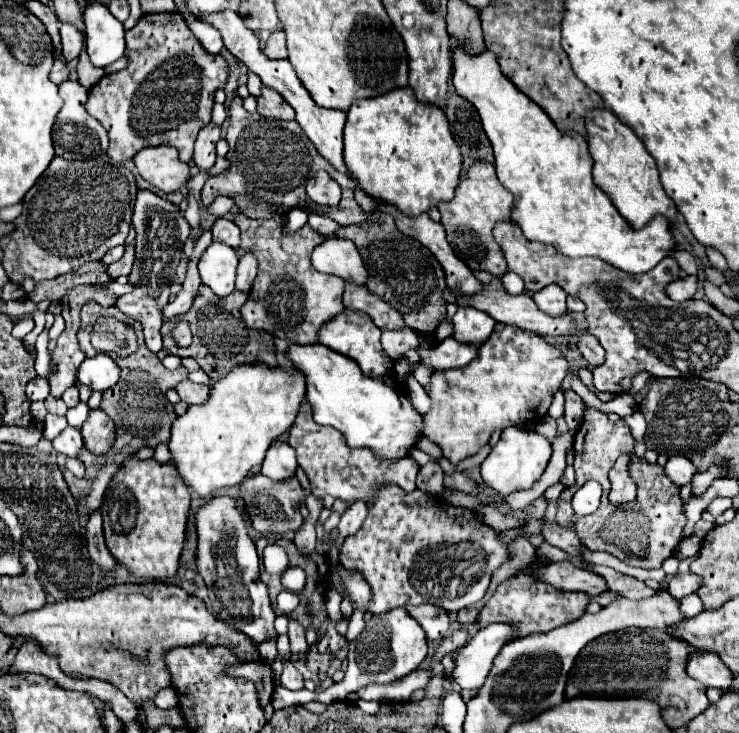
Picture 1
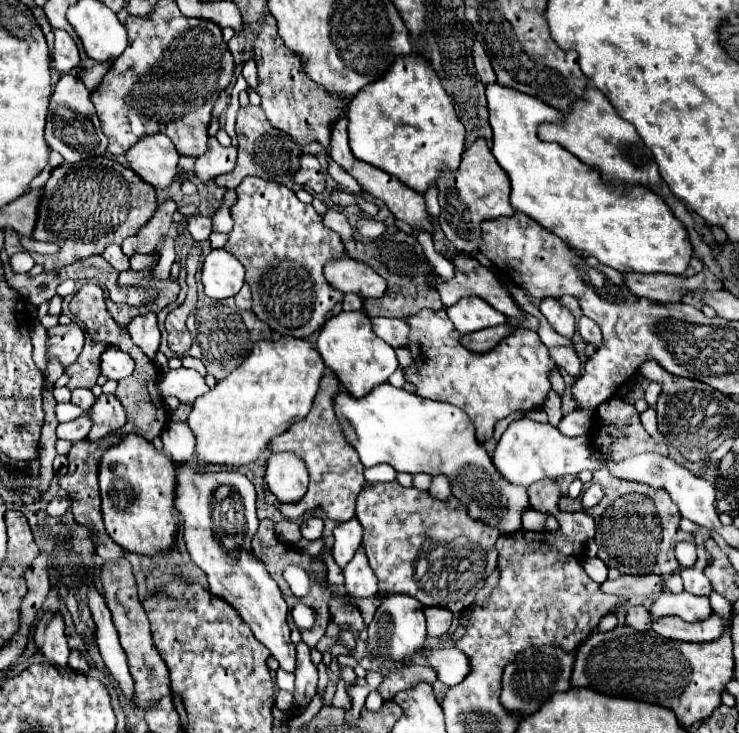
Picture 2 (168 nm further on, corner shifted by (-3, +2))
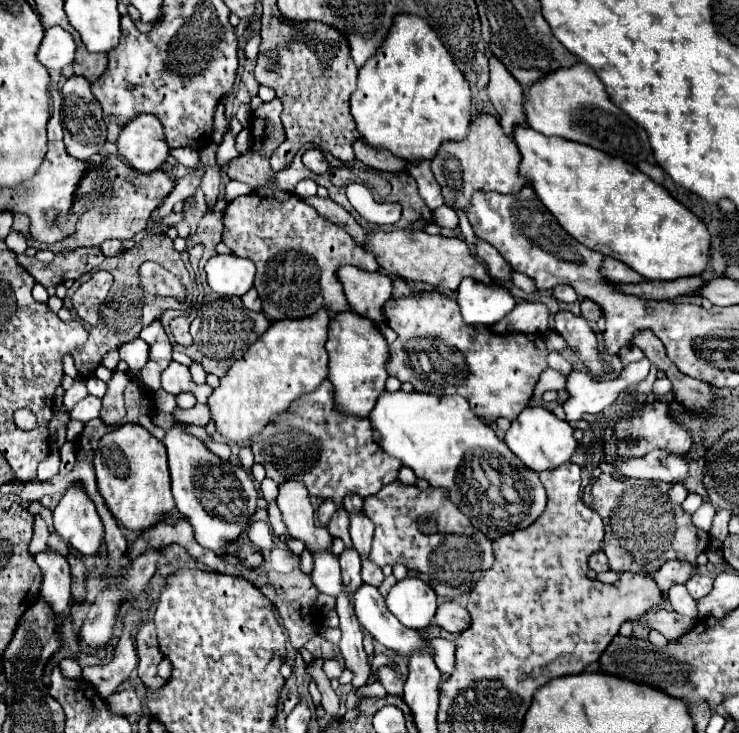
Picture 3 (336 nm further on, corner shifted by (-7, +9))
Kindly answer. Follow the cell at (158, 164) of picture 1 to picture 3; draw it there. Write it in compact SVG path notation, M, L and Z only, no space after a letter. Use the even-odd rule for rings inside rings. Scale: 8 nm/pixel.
M136 115L132 123L124 125L116 139L118 153L138 171L152 173L168 157L162 123L154 115Z

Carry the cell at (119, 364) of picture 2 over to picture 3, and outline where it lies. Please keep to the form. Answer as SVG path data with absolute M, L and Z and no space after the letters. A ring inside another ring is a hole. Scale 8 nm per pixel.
M132 339L120 347L120 357L130 365L130 369L140 371L148 363L148 345L144 339Z

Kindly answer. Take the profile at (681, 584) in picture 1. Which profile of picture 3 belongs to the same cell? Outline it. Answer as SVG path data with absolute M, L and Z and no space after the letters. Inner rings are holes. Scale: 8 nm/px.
M694 575L692 579L688 579L686 589L694 599L702 599L712 591L712 579L706 575Z

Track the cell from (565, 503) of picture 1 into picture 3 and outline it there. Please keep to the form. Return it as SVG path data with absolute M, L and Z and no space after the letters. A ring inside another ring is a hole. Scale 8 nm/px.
M602 473L592 485L592 509L604 521L602 551L608 557L610 569L632 573L654 573L668 559L696 561L698 553L706 551L710 535L692 523L692 515L682 509L688 491L680 483L648 483L638 479L616 481Z

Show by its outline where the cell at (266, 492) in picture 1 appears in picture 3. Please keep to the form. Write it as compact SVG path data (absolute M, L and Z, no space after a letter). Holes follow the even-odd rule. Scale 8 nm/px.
M326 499L326 501L322 501L322 505L318 507L316 515L318 515L318 519L320 519L320 523L322 523L322 525L328 525L330 517L334 515L334 511L336 511L336 505L334 505L330 499Z

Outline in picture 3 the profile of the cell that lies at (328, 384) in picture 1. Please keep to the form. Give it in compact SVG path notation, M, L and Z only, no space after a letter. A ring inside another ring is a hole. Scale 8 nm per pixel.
M384 391L384 393L380 395L380 399L378 399L374 411L370 413L370 423L372 423L372 429L374 429L374 441L376 441L386 453L390 453L390 455L394 455L396 459L400 459L406 467L410 467L410 469L416 473L416 477L426 479L426 481L430 483L430 487L446 489L446 491L448 491L448 497L452 499L452 503L456 503L456 507L472 521L472 525L478 527L478 531L482 531L484 535L488 535L490 541L500 539L500 535L508 535L508 533L512 533L512 531L526 529L526 527L530 527L530 525L542 515L542 511L544 511L544 507L546 507L546 491L544 491L544 485L540 483L536 471L524 467L524 463L520 463L520 459L516 459L516 455L512 455L512 451L508 451L508 445L496 437L496 433L492 431L492 427L488 427L482 419L478 419L478 417L472 413L468 401L464 401L460 395L446 395L446 397L440 399L440 397L436 397L436 395L426 395L426 393L416 393L416 391L414 391L414 393L404 393L404 391L388 393L388 391Z

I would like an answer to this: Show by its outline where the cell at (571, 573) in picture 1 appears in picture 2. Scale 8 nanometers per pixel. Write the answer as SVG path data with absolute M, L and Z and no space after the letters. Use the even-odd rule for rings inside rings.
M624 574L624 576L616 578L616 580L606 578L600 584L600 590L604 590L604 594L626 596L626 598L632 598L632 596L648 596L648 594L660 590L660 582L662 580L658 576L654 576L654 574L642 574L642 576Z

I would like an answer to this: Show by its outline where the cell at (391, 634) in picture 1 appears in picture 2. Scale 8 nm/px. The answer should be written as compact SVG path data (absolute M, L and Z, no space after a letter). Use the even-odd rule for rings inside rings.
M400 594L398 596L386 596L374 614L374 620L368 624L366 648L370 652L372 662L382 672L388 672L390 668L384 664L410 660L416 652L420 652L424 648L424 642L426 642L424 606L410 596L400 596Z

